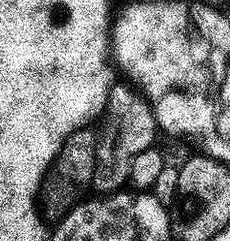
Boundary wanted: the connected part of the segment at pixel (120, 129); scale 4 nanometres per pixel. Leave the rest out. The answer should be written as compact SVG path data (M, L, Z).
M127 84L122 85L112 85L107 97L105 117L102 119L103 134L101 130L97 164L91 181L94 193L99 196L110 196L122 191L130 183L133 160L137 160L139 153L150 150L156 145L157 127L151 106L138 90Z

